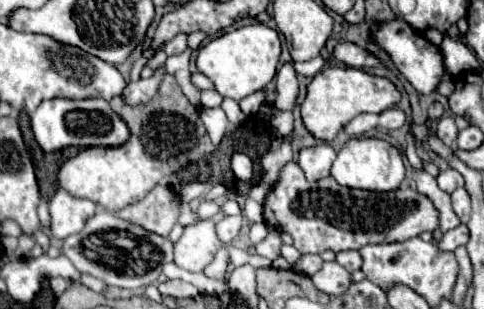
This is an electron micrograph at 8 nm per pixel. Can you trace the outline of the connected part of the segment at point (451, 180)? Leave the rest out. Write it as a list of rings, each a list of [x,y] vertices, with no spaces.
[[[455,169],[441,171],[439,177],[437,177],[437,183],[439,183],[439,187],[441,187],[443,191],[447,191],[449,194],[453,193],[457,187],[463,187],[463,185],[465,185],[463,177],[461,177]]]

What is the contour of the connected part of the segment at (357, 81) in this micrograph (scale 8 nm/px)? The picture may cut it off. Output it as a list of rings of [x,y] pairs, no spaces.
[[[323,67],[313,81],[307,85],[307,95],[301,103],[301,119],[305,129],[321,141],[333,141],[337,133],[361,113],[379,113],[385,111],[401,99],[397,87],[385,79],[375,77],[353,67]]]

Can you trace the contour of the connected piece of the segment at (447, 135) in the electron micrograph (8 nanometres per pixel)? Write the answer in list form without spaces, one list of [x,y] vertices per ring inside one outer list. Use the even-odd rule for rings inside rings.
[[[441,117],[439,125],[437,125],[437,137],[445,143],[445,145],[453,145],[457,139],[457,125],[453,121],[453,117]]]

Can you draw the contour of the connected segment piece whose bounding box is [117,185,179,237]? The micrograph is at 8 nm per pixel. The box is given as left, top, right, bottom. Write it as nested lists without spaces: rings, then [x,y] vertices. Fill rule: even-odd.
[[[157,185],[147,193],[145,199],[133,203],[117,213],[121,219],[127,219],[135,225],[145,227],[157,235],[167,237],[179,215],[179,197],[163,185]]]

